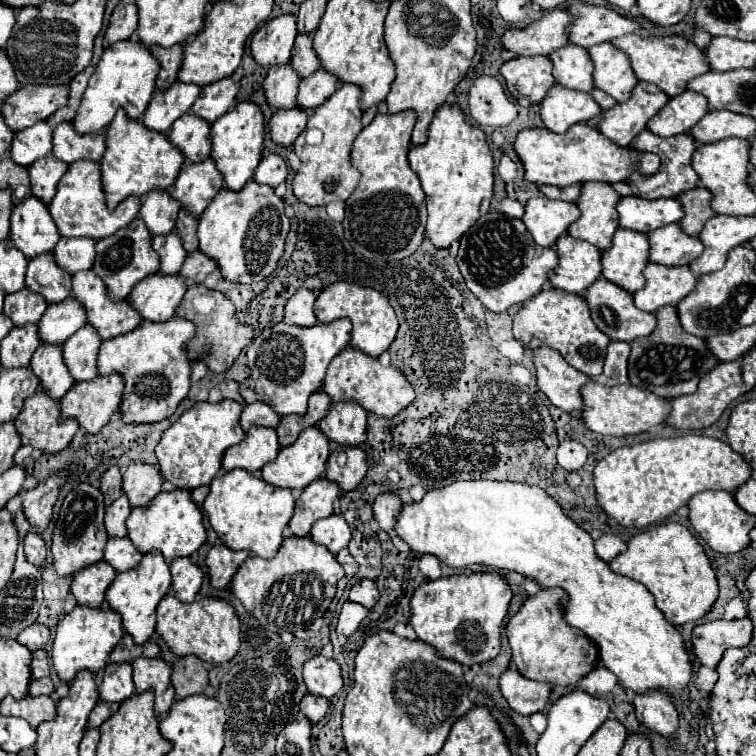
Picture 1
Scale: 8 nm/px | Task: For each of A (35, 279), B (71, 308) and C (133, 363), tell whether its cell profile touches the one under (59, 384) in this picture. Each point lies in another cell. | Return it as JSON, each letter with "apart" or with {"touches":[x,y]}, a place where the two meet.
{"A":"apart","B":{"touches":[52,344]},"C":"apart"}

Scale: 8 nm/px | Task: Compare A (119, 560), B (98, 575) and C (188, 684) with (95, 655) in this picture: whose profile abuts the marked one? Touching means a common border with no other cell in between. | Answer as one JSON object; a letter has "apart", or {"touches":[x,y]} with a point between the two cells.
{"A":"apart","B":{"touches":[90,607]},"C":"apart"}

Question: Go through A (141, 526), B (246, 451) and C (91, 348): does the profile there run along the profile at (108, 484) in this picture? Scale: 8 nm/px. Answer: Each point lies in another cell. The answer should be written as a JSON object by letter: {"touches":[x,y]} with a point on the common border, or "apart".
{"A":"apart","B":"apart","C":"apart"}

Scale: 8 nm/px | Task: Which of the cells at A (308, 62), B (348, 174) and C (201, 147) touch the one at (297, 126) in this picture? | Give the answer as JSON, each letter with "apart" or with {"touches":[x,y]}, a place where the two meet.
{"A":"apart","B":{"touches":[304,131]},"C":"apart"}

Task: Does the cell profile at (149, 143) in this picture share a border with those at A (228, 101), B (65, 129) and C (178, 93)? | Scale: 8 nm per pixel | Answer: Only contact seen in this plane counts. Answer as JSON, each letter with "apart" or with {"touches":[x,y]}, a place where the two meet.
{"A":"apart","B":{"touches":[105,147]},"C":{"touches":[149,128]}}

